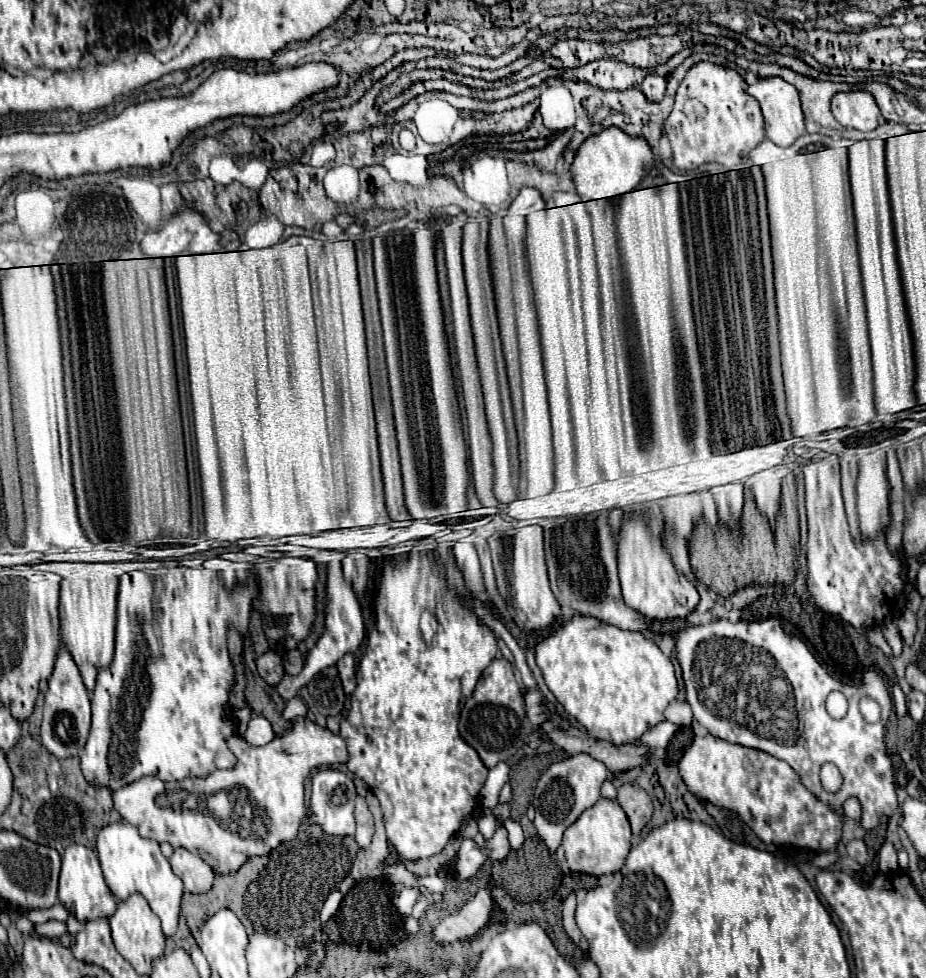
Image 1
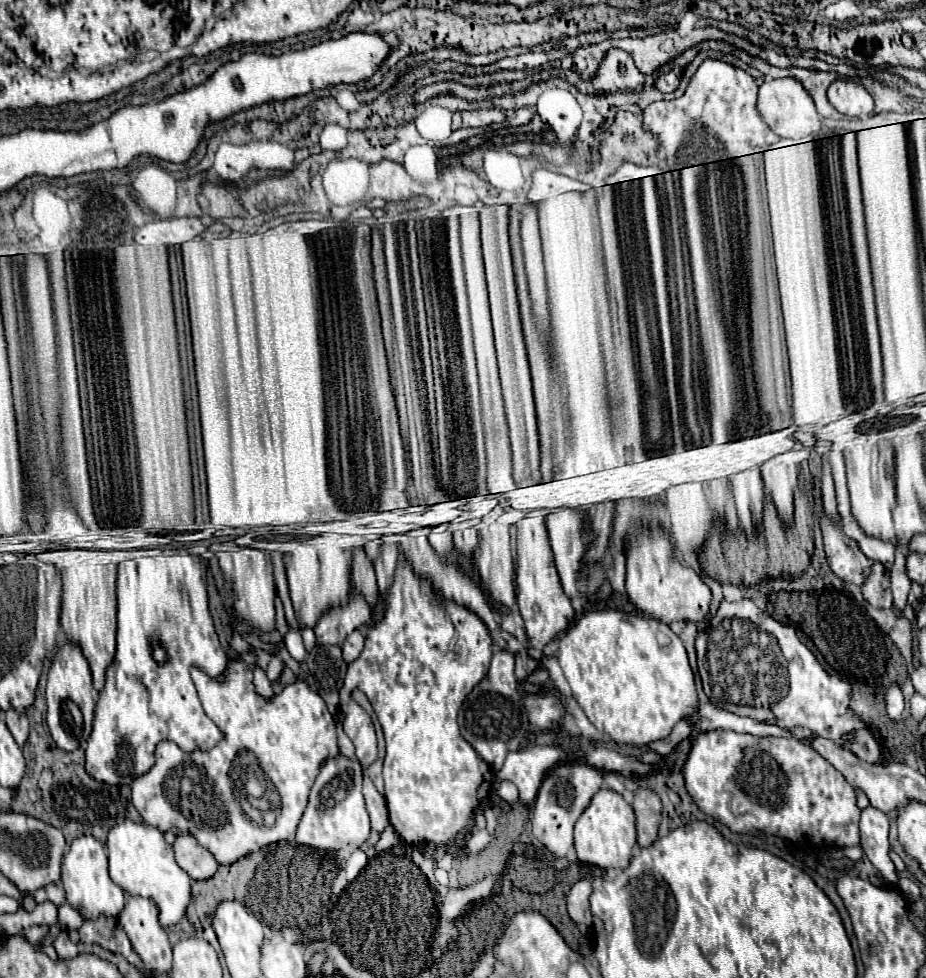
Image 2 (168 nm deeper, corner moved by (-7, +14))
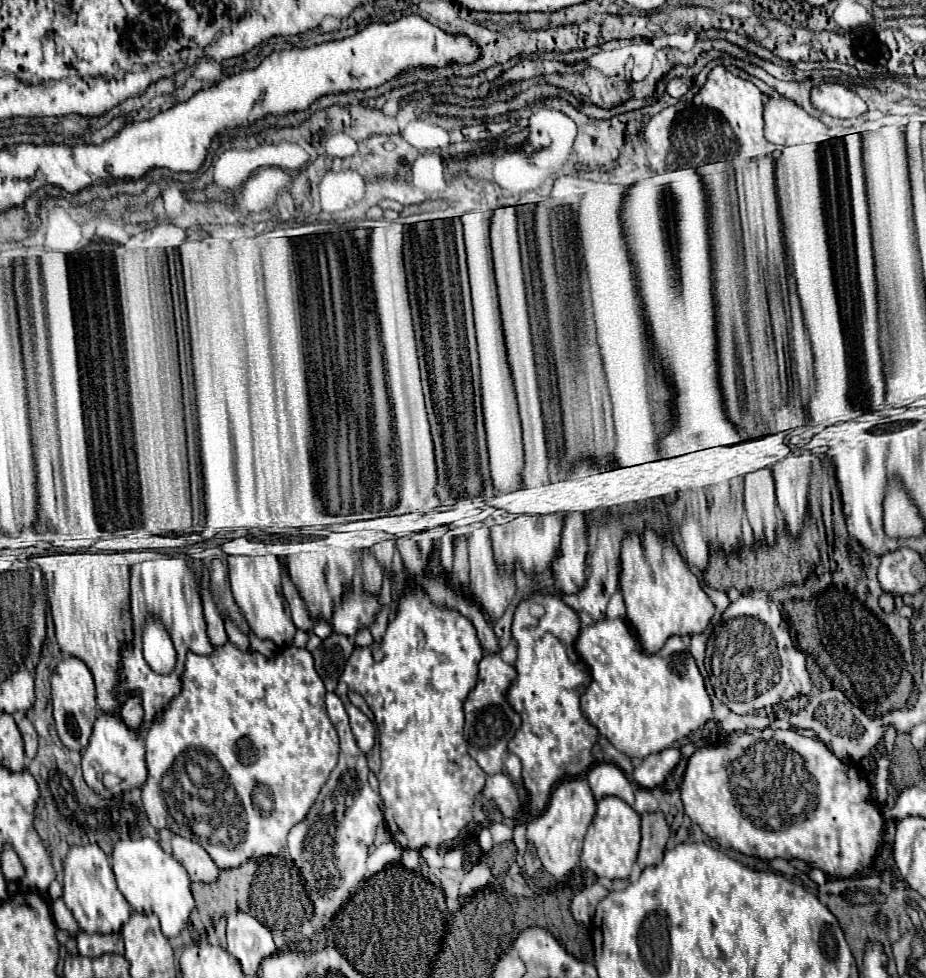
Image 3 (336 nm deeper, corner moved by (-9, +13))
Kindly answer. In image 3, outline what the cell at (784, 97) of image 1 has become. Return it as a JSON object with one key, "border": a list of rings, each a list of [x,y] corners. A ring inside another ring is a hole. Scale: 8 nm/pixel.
{"border":[[[772,93],[766,103],[764,121],[766,121],[766,139],[782,147],[804,143],[806,137],[804,133],[826,131],[826,127],[818,119],[812,119],[802,107],[796,107],[796,103],[788,103],[788,99],[780,99],[780,95],[776,93]]]}

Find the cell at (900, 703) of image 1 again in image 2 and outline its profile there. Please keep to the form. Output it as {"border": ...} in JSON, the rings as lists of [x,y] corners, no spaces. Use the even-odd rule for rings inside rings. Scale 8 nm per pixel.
{"border":[[[890,684],[888,692],[886,692],[886,710],[888,710],[888,716],[892,720],[900,720],[902,718],[904,694],[902,694],[902,688],[898,684]]]}

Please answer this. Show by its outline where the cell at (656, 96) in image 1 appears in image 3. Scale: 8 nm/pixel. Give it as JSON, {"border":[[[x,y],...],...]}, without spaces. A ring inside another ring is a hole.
{"border":[[[672,79],[668,83],[668,95],[676,97],[676,99],[682,99],[690,89],[690,83],[686,79]]]}

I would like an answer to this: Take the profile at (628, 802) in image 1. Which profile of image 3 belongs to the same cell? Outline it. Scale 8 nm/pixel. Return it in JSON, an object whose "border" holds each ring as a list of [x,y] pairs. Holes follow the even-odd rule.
{"border":[[[662,811],[644,813],[642,815],[642,843],[640,843],[640,853],[638,853],[640,869],[654,867],[662,861],[666,841],[668,841],[668,825]]]}

